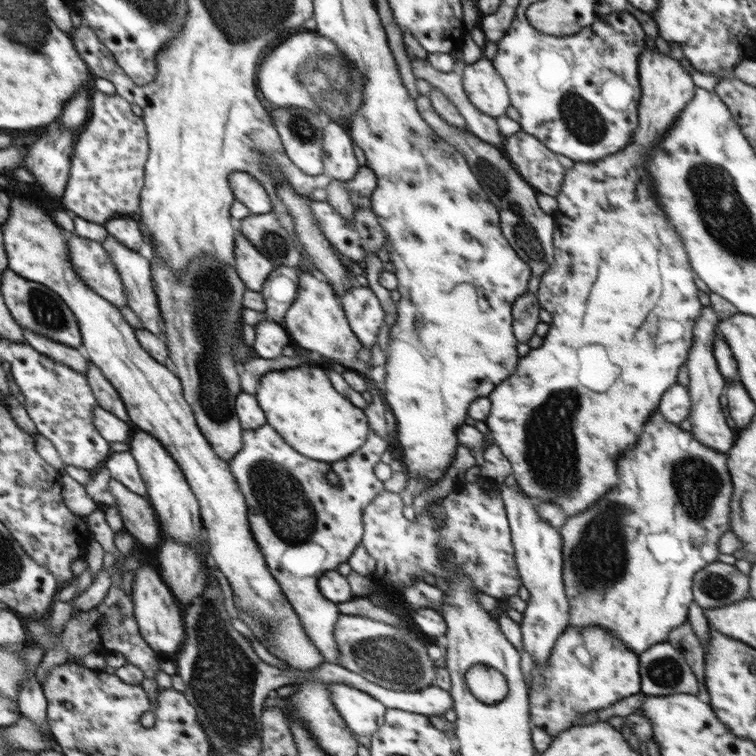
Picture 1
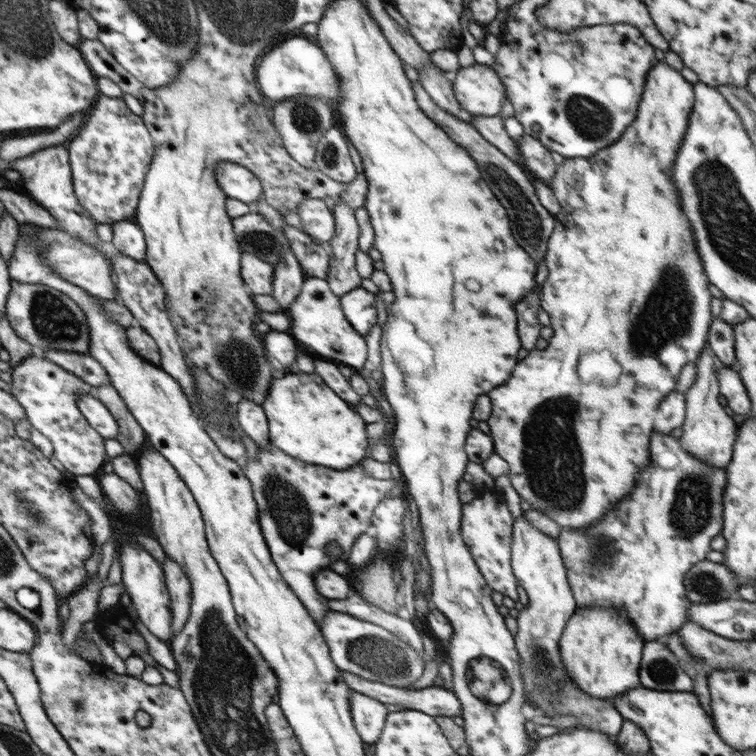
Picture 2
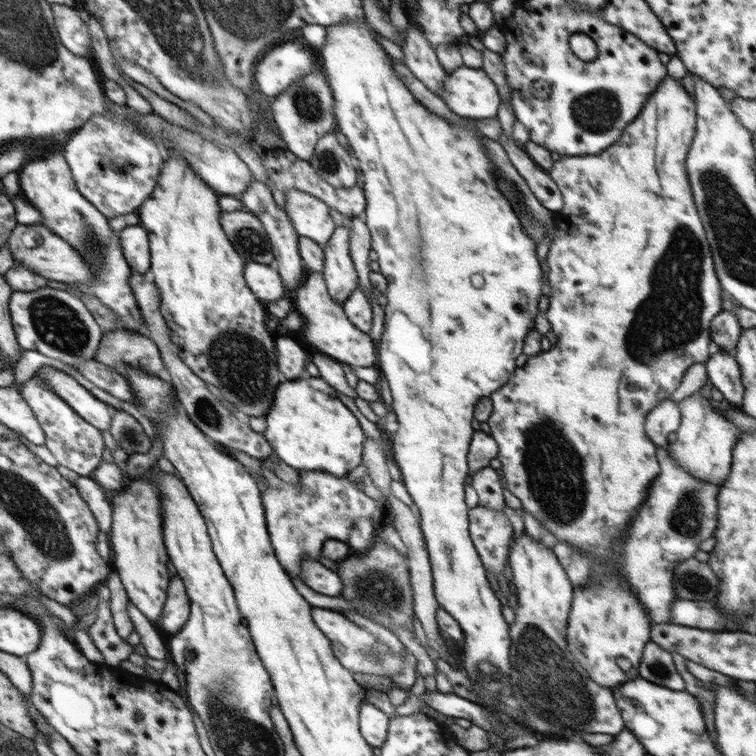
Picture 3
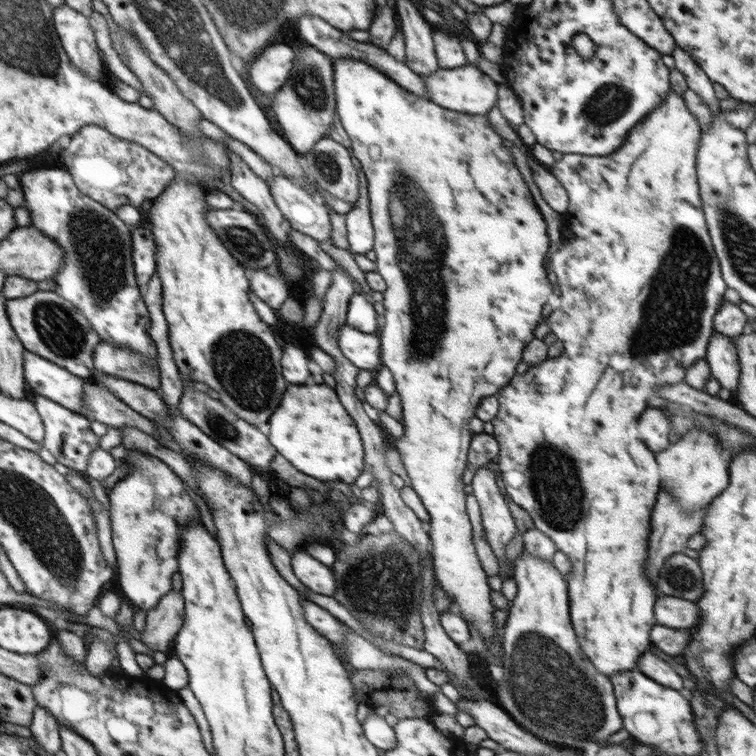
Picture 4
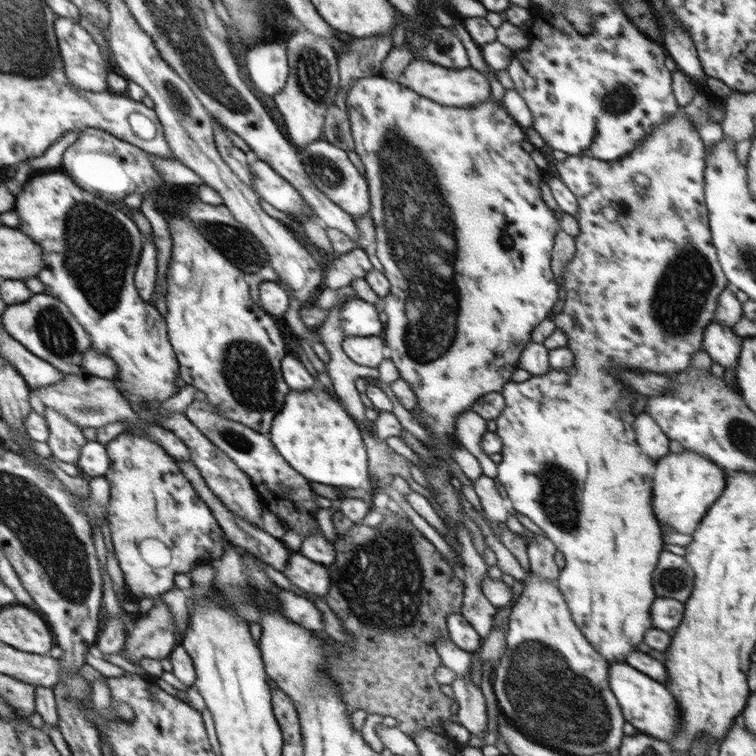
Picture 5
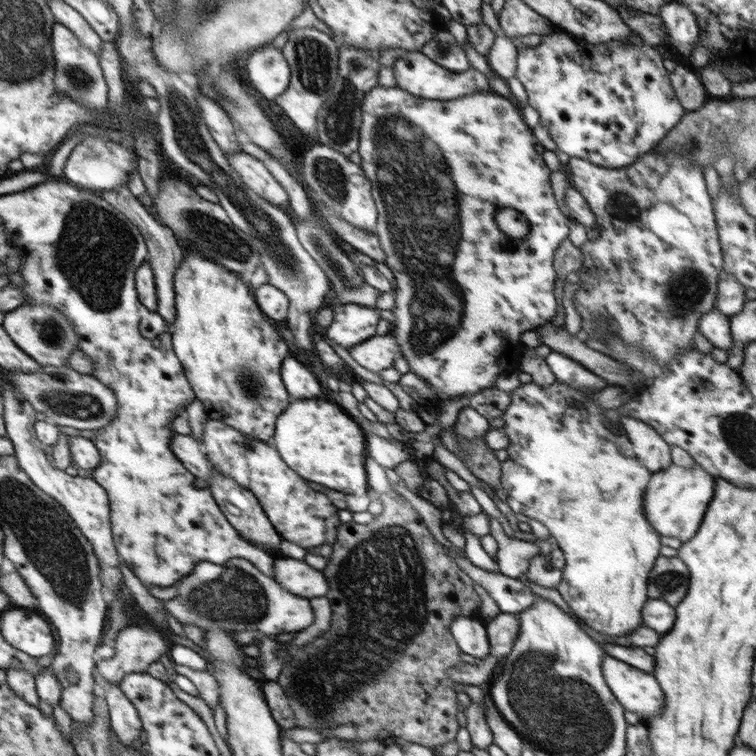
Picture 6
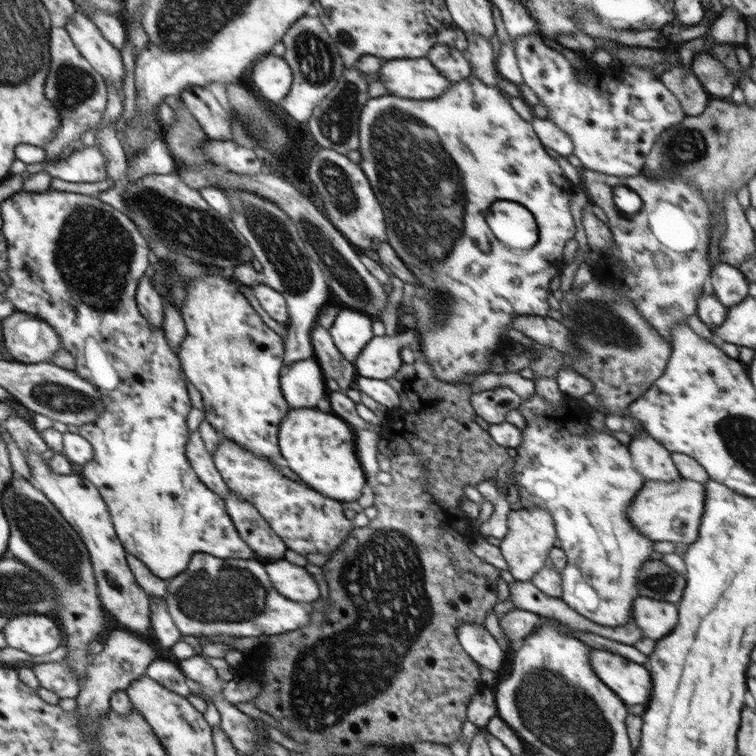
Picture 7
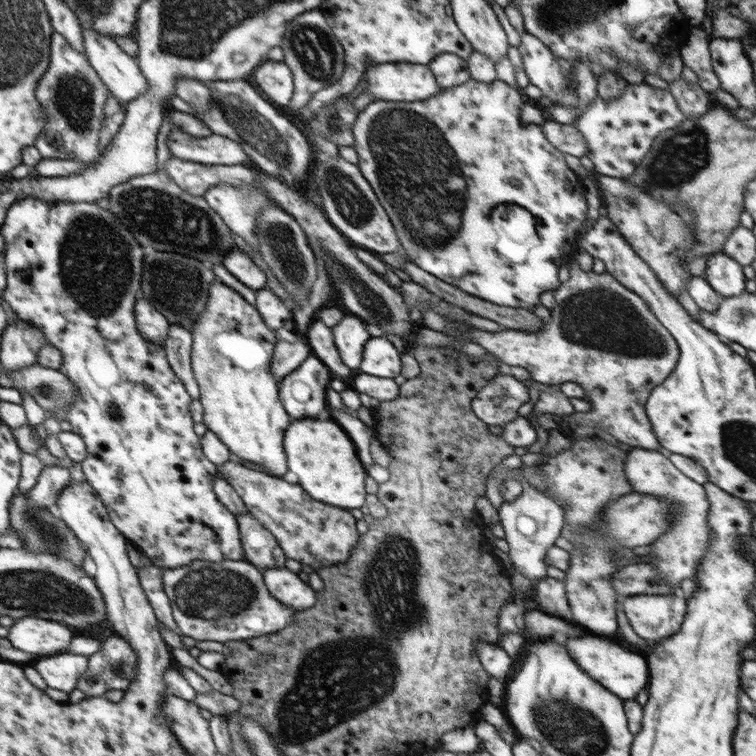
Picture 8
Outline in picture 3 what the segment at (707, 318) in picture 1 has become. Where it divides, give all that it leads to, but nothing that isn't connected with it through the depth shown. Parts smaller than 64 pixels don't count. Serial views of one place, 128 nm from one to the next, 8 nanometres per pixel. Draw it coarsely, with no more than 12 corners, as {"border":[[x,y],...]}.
{"border":[[708,380],[677,401],[667,452],[692,477],[723,484],[740,432]]}

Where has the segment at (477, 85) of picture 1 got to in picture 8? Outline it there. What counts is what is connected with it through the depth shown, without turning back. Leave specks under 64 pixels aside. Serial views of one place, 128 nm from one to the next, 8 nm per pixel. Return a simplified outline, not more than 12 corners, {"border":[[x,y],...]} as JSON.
{"border":[[428,66],[365,72],[375,100],[423,101],[442,90]]}

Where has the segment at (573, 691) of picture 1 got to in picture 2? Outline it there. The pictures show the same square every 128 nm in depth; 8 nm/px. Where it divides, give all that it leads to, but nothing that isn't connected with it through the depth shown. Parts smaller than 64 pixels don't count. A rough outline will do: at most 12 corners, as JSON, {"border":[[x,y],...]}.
{"border":[[576,608],[559,649],[608,699],[641,684],[645,640],[624,609]]}

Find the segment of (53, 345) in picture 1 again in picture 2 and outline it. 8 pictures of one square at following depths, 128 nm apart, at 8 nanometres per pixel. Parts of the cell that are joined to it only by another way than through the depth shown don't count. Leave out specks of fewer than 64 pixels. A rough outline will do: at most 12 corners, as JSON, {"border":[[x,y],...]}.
{"border":[[44,348],[38,353],[98,387],[111,384],[90,353]]}

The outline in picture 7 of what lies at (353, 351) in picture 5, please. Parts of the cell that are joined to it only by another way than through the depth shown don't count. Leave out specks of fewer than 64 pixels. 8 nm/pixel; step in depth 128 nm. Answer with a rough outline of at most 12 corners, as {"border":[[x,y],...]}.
{"border":[[414,329],[373,336],[354,362],[360,377],[396,376],[404,346],[421,350]]}

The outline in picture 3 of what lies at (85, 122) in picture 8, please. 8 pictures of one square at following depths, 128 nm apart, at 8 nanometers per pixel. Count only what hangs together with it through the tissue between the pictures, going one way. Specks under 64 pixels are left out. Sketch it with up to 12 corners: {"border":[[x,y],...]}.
{"border":[[54,3],[56,30],[64,47],[88,58],[86,22],[75,7]]}

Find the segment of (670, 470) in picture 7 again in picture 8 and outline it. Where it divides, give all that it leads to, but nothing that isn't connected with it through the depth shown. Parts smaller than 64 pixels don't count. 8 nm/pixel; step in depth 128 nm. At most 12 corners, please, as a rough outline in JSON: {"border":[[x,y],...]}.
{"border":[[633,448],[634,493],[668,499],[678,513],[651,544],[649,564],[680,593],[708,551],[703,485],[665,452]]}

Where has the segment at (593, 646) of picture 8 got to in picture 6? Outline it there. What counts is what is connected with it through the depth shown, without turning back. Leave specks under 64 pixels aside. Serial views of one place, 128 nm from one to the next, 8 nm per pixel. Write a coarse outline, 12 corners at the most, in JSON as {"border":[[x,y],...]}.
{"border":[[610,655],[601,669],[625,710],[650,722],[664,693],[646,674]]}

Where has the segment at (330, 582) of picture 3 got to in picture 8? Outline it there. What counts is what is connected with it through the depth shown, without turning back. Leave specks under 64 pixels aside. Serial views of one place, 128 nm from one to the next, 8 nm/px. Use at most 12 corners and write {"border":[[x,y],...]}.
{"border":[[268,568],[270,594],[293,610],[316,604],[315,591],[284,568]]}

